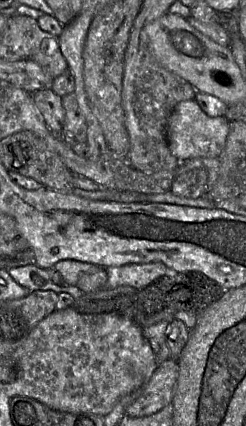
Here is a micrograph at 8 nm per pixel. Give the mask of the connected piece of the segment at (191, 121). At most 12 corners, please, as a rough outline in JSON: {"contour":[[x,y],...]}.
{"contour":[[194,99],[175,106],[166,128],[180,162],[219,158],[224,116],[208,116]]}

